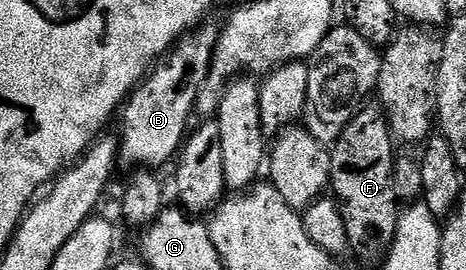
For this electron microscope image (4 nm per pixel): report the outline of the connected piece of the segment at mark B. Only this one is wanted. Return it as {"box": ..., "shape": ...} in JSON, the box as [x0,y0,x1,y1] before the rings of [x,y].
{"box":[119,24,220,170],"shape":[[[200,24],[186,32],[135,86],[121,109],[123,137],[119,141],[119,158],[130,167],[158,170],[158,165],[170,166],[176,160],[189,129],[187,119],[195,110],[198,92],[211,73],[211,56],[219,42],[220,26]]]}

